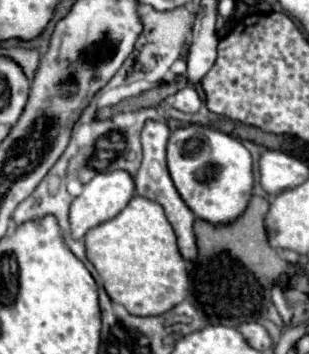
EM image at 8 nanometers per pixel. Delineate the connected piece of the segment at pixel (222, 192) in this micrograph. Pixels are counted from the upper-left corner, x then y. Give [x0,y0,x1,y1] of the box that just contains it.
[167,123,253,223]

